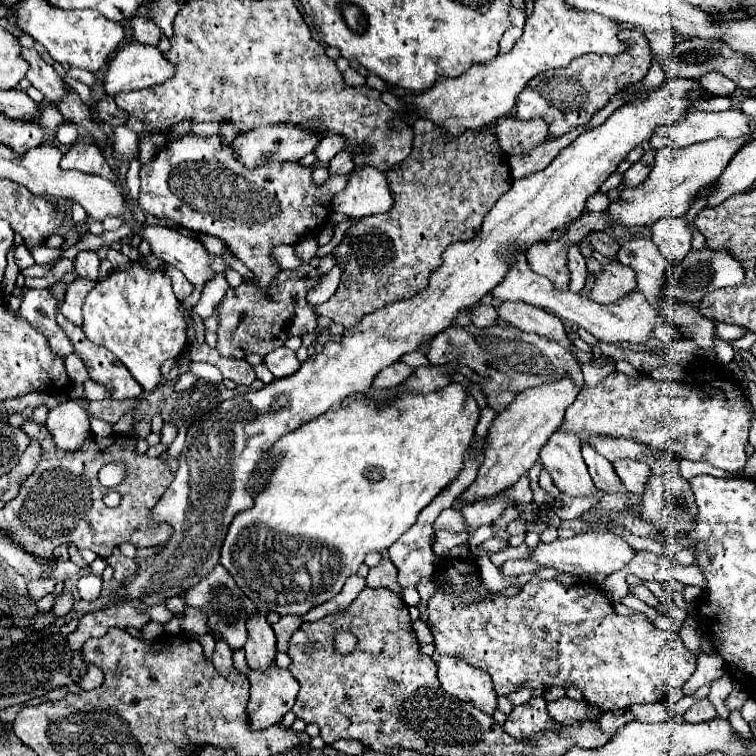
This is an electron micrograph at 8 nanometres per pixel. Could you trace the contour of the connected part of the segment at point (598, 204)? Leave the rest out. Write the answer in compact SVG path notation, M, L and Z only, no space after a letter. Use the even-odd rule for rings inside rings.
M595 193L593 197L589 197L589 201L587 201L587 209L589 211L605 211L607 207L609 207L609 197L607 195L603 195L603 193Z

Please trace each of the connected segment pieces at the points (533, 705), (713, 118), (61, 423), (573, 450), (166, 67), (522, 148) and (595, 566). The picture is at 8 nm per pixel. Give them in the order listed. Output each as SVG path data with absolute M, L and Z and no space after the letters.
M531 697L529 703L513 707L505 721L505 731L517 739L527 739L547 727L559 729L559 723L551 721L543 697Z
M729 109L725 113L693 111L675 125L657 127L649 137L649 143L659 151L663 147L687 147L715 137L733 139L741 133L749 133L749 119L739 109Z
M65 401L51 409L45 425L55 439L55 445L65 451L79 449L81 441L91 433L87 413L77 401Z
M555 431L545 447L541 449L541 461L551 473L553 483L561 493L591 497L595 495L595 485L589 477L587 465L581 457L581 439L575 433Z
M127 43L113 55L109 63L105 75L105 91L115 95L119 91L147 89L165 83L175 73L175 63L163 57L159 47Z
M509 115L497 121L493 127L493 137L507 159L513 155L527 155L551 139L549 125L543 119L519 121Z
M581 533L575 535L571 539L557 539L553 543L539 543L535 547L535 553L531 555L533 561L545 565L545 567L555 567L559 571L565 573L575 573L575 575L595 575L595 573L603 573L603 575L611 575L615 571L621 571L627 567L627 563L635 557L635 549L623 541L621 537L613 535L613 533Z

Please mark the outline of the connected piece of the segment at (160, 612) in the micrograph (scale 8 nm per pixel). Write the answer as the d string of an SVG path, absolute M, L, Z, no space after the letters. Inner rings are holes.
M147 605L147 607L145 607L145 613L147 613L149 619L155 621L155 623L165 623L165 621L173 615L165 605Z

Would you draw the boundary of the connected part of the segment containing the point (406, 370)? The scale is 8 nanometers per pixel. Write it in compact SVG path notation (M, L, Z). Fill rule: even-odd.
M393 363L389 367L385 367L375 379L373 379L373 389L389 389L389 387L397 387L401 385L409 373L413 373L413 367L405 365L405 363Z

